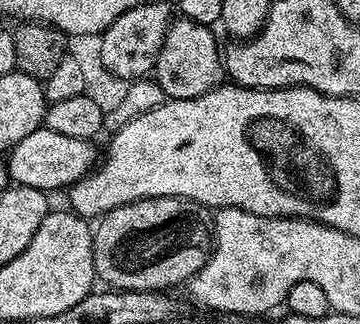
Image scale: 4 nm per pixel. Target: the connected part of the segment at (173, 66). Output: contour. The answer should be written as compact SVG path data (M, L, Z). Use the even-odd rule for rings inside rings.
M179 16L171 20L170 29L164 35L164 47L160 47L153 71L158 86L166 92L169 100L196 99L223 84L224 57L220 49L218 53L214 32L211 26L192 23L187 17Z

